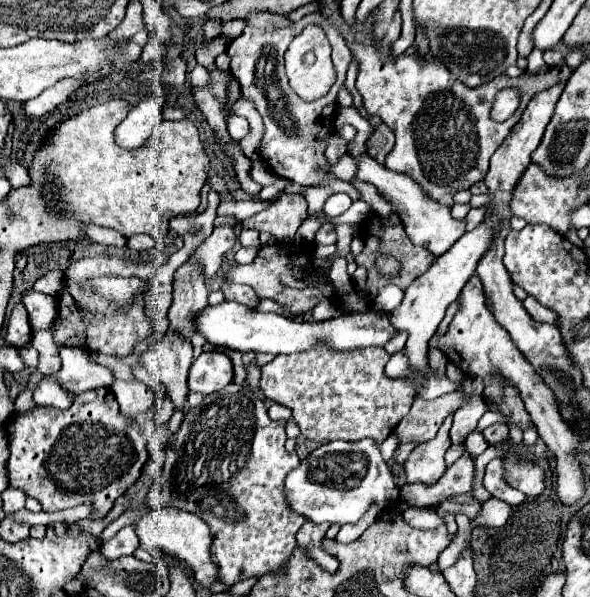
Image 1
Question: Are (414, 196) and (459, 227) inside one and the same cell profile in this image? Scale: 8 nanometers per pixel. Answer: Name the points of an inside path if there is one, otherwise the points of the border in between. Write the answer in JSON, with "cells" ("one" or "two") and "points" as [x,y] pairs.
{"cells":"one","points":[[436,217]]}

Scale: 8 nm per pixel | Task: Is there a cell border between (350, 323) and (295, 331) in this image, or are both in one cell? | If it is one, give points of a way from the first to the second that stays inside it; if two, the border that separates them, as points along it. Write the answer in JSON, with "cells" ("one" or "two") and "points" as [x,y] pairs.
{"cells":"one","points":[[323,334]]}

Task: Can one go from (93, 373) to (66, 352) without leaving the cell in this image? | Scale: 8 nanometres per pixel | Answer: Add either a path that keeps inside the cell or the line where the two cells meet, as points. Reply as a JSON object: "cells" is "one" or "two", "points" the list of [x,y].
{"cells":"one","points":[[78,368]]}

